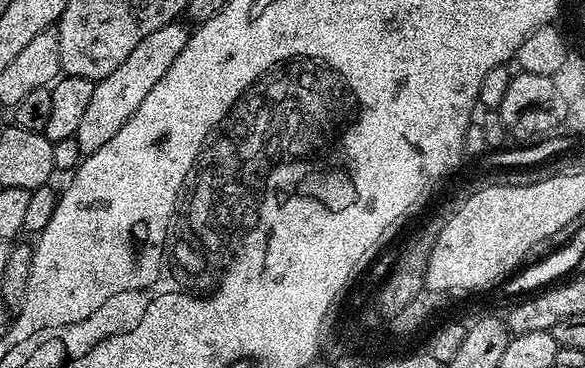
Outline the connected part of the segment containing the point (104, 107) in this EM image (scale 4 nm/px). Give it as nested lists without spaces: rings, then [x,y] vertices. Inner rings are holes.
[[[172,23],[153,31],[153,35],[145,35],[141,43],[137,43],[136,49],[126,57],[125,63],[117,67],[117,71],[105,75],[105,79],[95,82],[95,90],[89,107],[85,110],[85,116],[81,118],[81,123],[75,132],[75,141],[79,144],[80,154],[86,155],[97,151],[97,147],[105,147],[121,127],[141,107],[141,99],[153,91],[154,85],[161,80],[161,75],[173,67],[173,59],[181,55],[189,36],[189,29],[186,24]]]

